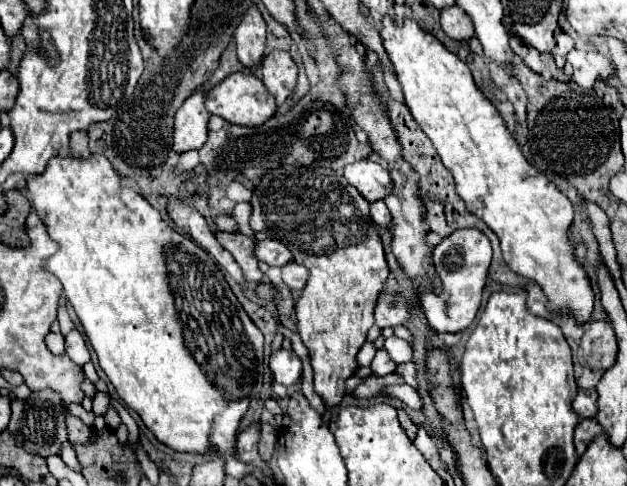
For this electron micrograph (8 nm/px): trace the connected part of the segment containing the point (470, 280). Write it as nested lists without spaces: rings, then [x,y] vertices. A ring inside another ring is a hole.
[[[459,228],[451,236],[443,238],[433,250],[433,264],[441,280],[441,292],[425,292],[419,298],[419,310],[425,312],[429,328],[437,334],[441,332],[461,332],[477,316],[481,304],[481,292],[487,280],[491,262],[491,242],[477,228]]]

